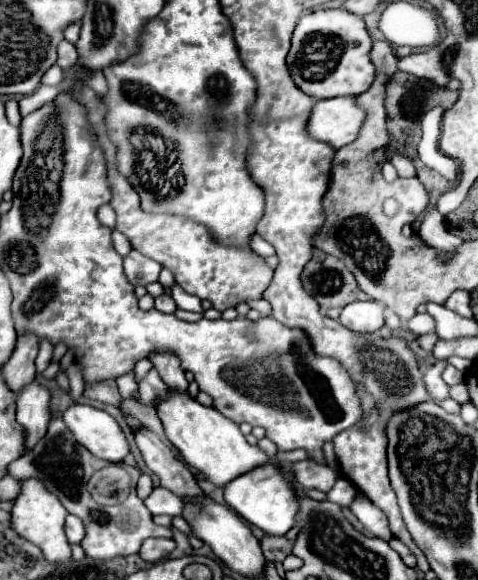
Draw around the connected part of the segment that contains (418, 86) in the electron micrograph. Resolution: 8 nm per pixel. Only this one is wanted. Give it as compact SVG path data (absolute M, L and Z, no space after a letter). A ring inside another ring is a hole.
M396 72L388 82L386 82L386 112L388 112L388 132L390 132L390 138L392 138L392 146L396 146L396 150L400 150L400 130L406 132L406 134L412 134L414 136L414 142L412 144L404 144L402 152L404 156L408 158L416 158L416 146L418 146L418 140L422 136L422 130L418 126L418 114L420 110L424 108L434 108L434 106L442 106L442 108L452 108L458 100L458 92L450 92L450 90L444 90L444 88L438 88L434 86L432 82L428 80L420 80L420 78L414 78L406 72ZM396 130L398 136L392 136L392 132Z

